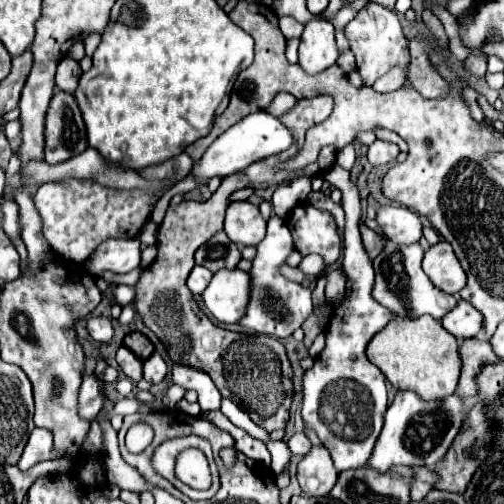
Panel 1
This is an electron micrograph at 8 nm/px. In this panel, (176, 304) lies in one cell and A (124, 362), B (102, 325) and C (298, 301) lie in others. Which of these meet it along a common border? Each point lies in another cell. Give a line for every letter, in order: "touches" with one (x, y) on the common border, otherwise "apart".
A: apart
B: apart
C: touches (264, 334)

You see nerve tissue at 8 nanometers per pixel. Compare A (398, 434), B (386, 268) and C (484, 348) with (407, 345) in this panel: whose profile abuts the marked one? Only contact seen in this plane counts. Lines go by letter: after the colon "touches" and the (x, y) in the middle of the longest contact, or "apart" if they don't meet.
A: touches (423, 398)
B: touches (417, 317)
C: touches (461, 366)

